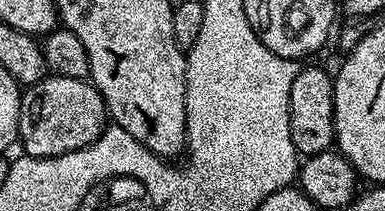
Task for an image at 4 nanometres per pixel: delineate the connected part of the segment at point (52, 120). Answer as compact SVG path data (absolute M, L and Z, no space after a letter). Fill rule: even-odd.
M47 75L23 92L18 141L28 157L59 157L91 145L106 130L108 114L100 91L89 80Z

